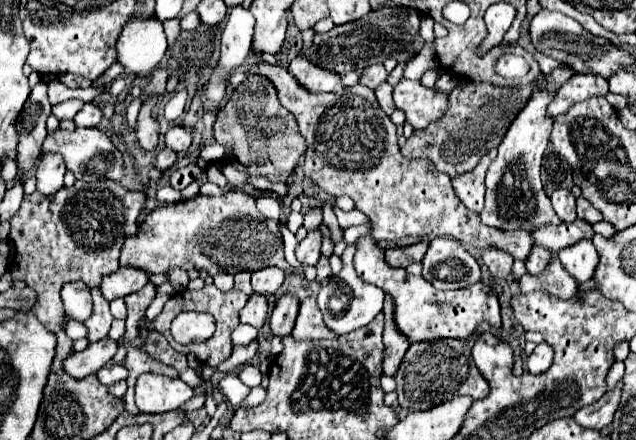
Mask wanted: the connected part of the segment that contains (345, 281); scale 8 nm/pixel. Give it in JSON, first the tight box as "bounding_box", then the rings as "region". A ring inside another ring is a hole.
{"bounding_box":[317,245,385,335],"region":[[[347,245],[347,249],[341,255],[341,263],[343,263],[341,273],[337,277],[331,277],[317,295],[317,305],[323,313],[323,321],[335,335],[347,335],[371,323],[375,315],[381,313],[383,301],[385,301],[383,289],[375,285],[367,285],[365,281],[359,281],[359,277],[353,271],[353,255],[355,255],[355,245]]]}

